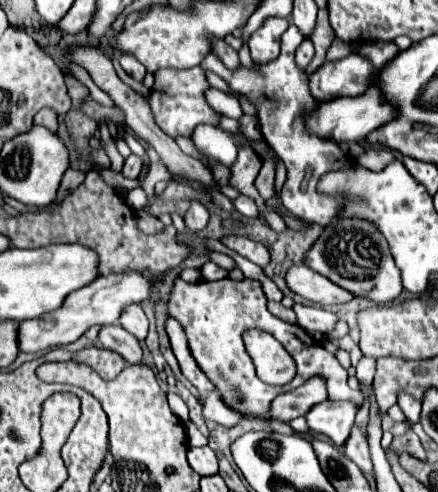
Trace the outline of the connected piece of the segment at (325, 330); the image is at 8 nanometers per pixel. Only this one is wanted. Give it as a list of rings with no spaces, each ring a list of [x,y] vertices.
[[[294,304],[294,312],[298,316],[298,324],[308,330],[308,332],[318,332],[318,334],[330,334],[338,322],[338,316],[330,310],[318,308],[318,306],[302,306]]]

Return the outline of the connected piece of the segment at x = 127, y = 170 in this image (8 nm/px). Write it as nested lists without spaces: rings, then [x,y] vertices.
[[[130,156],[126,162],[124,162],[124,168],[122,168],[122,174],[126,176],[126,178],[138,178],[138,174],[142,172],[142,168],[144,168],[144,160],[140,158],[140,156]]]

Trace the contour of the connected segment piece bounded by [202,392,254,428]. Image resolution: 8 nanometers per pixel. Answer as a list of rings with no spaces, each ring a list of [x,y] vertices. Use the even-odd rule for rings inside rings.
[[[212,392],[202,400],[202,416],[206,420],[214,420],[218,424],[222,424],[224,428],[234,428],[236,424],[240,424],[242,420],[254,420],[254,416],[242,416],[240,412],[234,412],[232,408],[228,408],[224,404],[224,400]]]

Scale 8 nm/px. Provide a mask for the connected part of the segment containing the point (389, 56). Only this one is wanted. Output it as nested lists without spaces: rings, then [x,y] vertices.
[[[366,42],[358,50],[362,56],[366,56],[378,70],[382,70],[388,62],[392,62],[400,48],[394,42]]]

